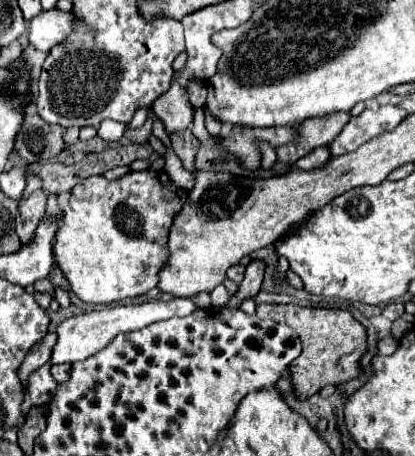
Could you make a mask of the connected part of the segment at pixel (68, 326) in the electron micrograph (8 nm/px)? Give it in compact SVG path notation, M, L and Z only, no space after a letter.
M176 298L174 310L168 308L166 302L162 302L162 300L152 300L152 302L146 302L146 304L140 304L140 306L116 306L116 308L104 308L104 310L98 310L98 312L90 312L90 314L72 316L56 328L58 340L54 344L50 362L52 364L80 362L80 360L88 358L90 354L94 354L96 350L102 350L102 346L106 346L110 342L110 338L114 338L116 334L124 334L124 332L130 332L130 330L144 328L144 326L158 322L158 320L164 320L168 316L188 316L192 312L196 312L196 306L190 298Z

